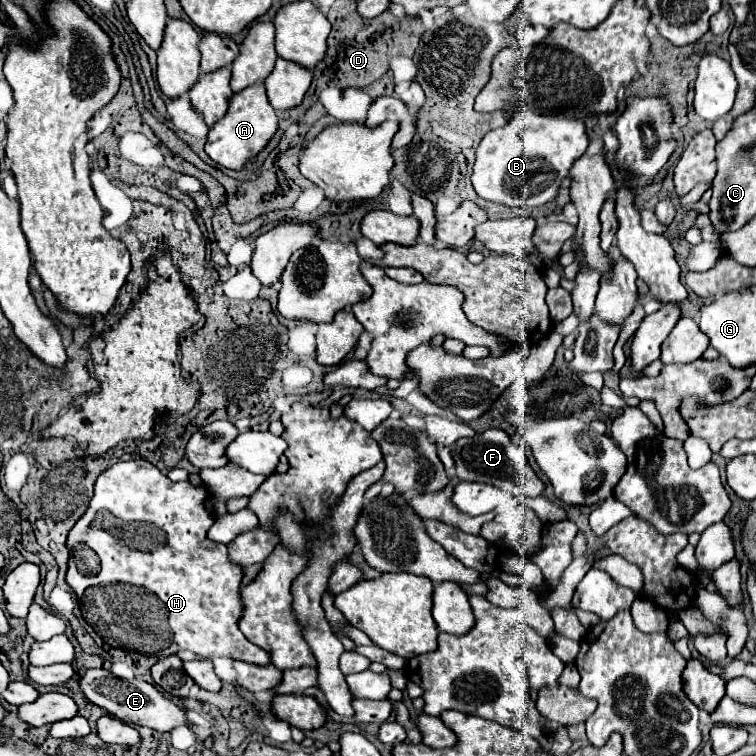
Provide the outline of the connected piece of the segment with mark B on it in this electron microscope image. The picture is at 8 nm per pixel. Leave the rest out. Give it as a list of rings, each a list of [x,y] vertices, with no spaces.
[[[527,107],[519,109],[507,125],[489,131],[481,139],[471,175],[473,189],[481,199],[499,205],[541,207],[557,199],[561,181],[587,147],[589,135],[583,121],[539,115]]]

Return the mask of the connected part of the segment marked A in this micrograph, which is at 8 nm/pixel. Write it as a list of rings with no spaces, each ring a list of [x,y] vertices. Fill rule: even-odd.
[[[263,83],[251,85],[251,87],[239,91],[239,93],[235,93],[231,97],[227,115],[221,121],[217,121],[217,125],[213,125],[211,131],[209,131],[209,135],[207,135],[205,153],[215,163],[219,163],[221,167],[239,171],[249,161],[253,161],[259,155],[259,151],[263,151],[267,147],[267,143],[271,141],[271,137],[275,135],[275,131],[279,127],[277,121],[279,121],[277,113],[275,113],[275,109],[267,101]]]

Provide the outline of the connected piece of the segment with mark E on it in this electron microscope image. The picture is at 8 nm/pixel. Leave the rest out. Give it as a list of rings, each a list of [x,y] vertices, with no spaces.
[[[85,669],[83,675],[79,675],[79,689],[83,693],[83,697],[105,709],[107,713],[111,713],[113,717],[125,721],[125,723],[133,723],[133,725],[145,725],[149,729],[167,733],[179,725],[185,725],[185,715],[179,703],[171,701],[169,697],[165,697],[161,691],[157,691],[151,683],[147,681],[123,681],[113,677],[109,671],[105,669]]]

